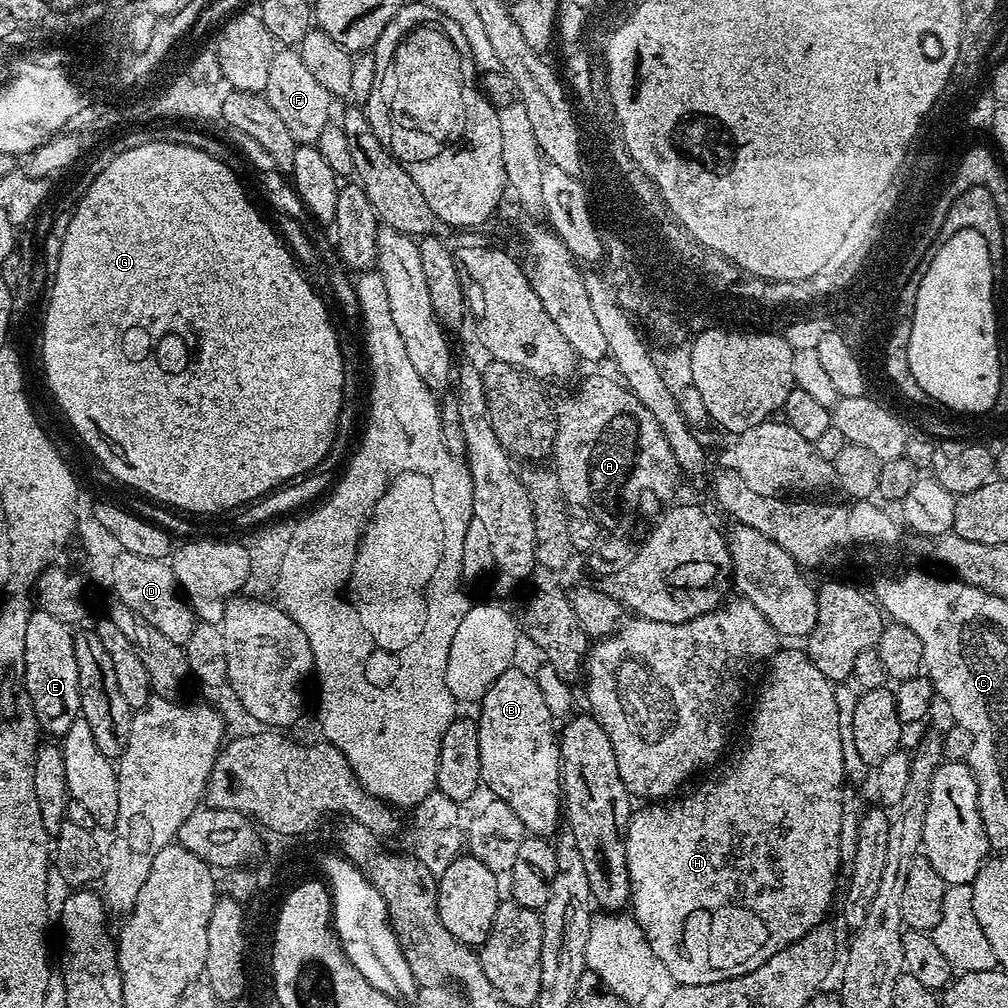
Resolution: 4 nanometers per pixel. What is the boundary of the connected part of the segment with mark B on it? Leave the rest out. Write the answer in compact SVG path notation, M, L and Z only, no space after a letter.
M513 666L503 672L486 690L478 705L478 746L480 747L480 779L497 800L506 802L522 822L525 833L545 838L555 837L562 824L562 785L560 783L560 745L554 719L546 708L542 690L535 675L519 672Z

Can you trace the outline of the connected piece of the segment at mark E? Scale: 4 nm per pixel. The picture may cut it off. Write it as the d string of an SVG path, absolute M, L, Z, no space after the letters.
M33 611L26 622L24 642L24 694L32 704L36 723L49 732L49 737L62 738L66 730L78 719L80 687L78 666L72 645L73 629L51 614Z

